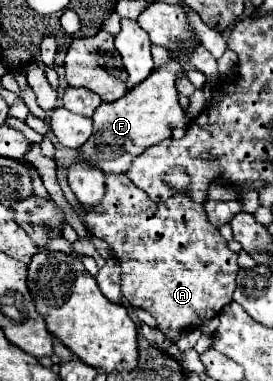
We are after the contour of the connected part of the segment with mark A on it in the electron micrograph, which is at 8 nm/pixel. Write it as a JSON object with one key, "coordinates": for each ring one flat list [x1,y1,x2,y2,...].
{"coordinates":[[170,168,164,181,174,190,174,196,166,202,152,202,128,180,126,174,106,174,104,200,100,200,96,208,84,212,84,226,96,238,102,238,112,246,114,256,122,266,122,294,126,302,134,308,148,308,148,312,158,320,160,330,176,342,182,330,204,324,232,302,232,294,236,290,238,254,228,248,220,230,210,224,204,206,196,204,186,194,190,190,190,176,182,168]]}

